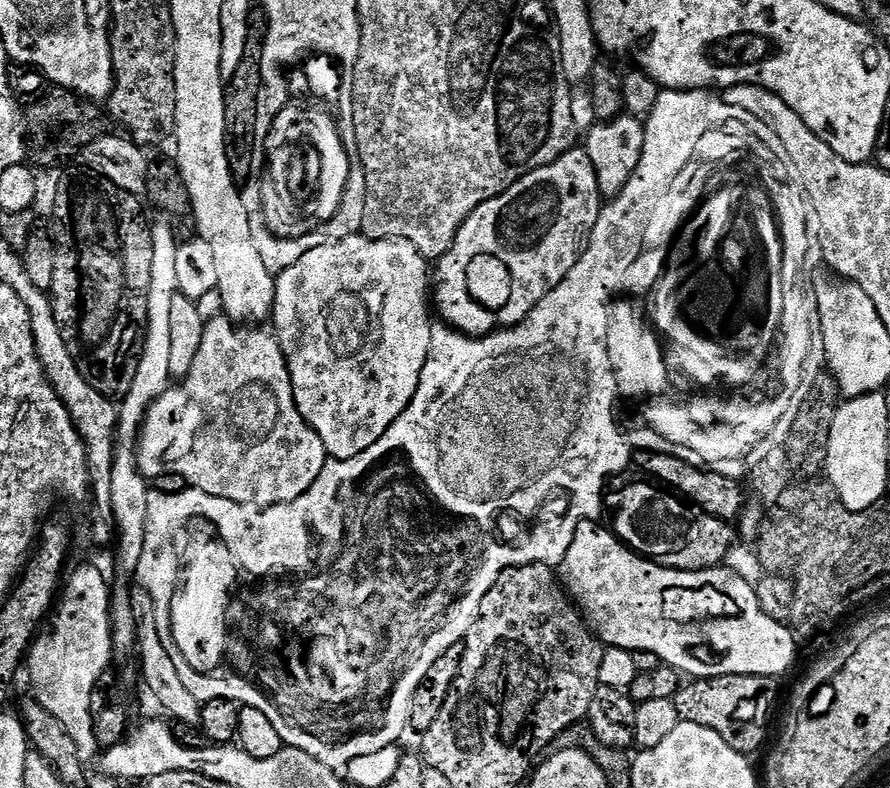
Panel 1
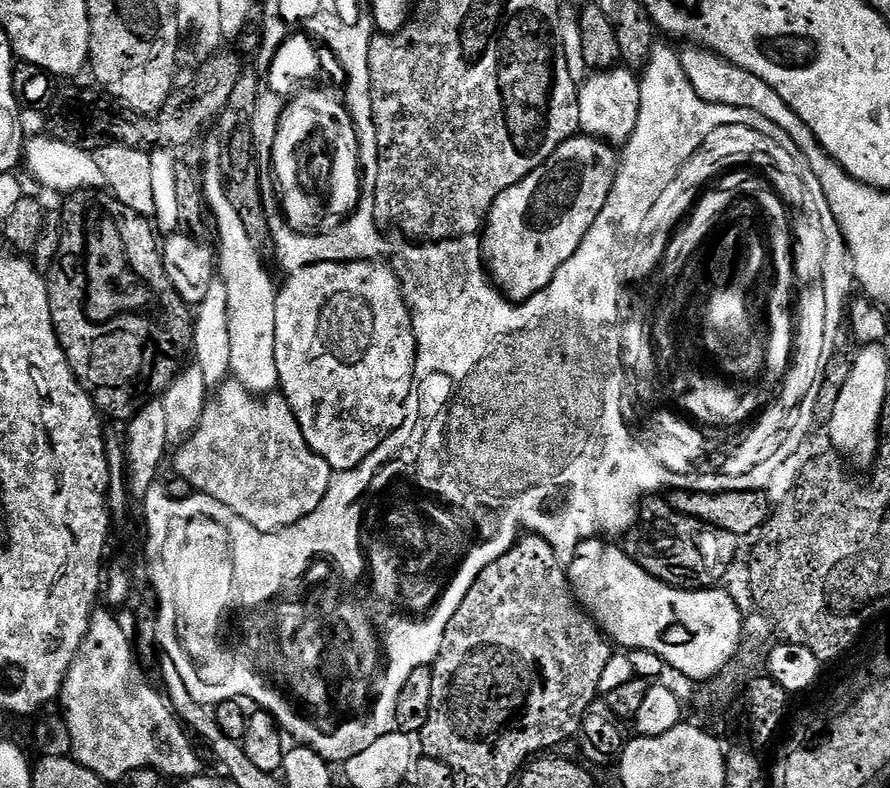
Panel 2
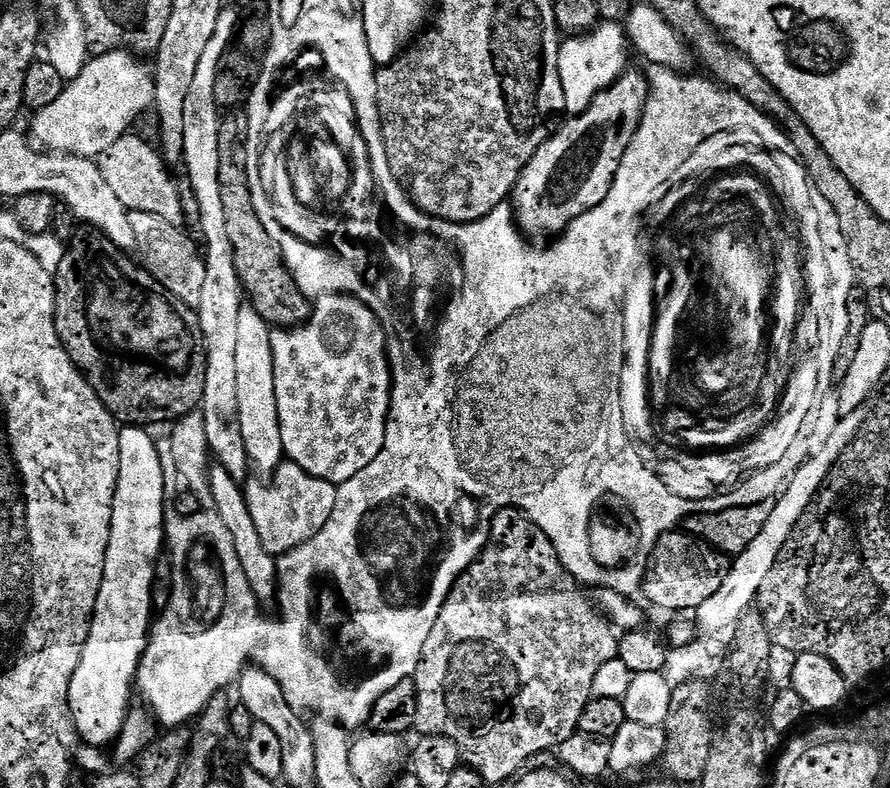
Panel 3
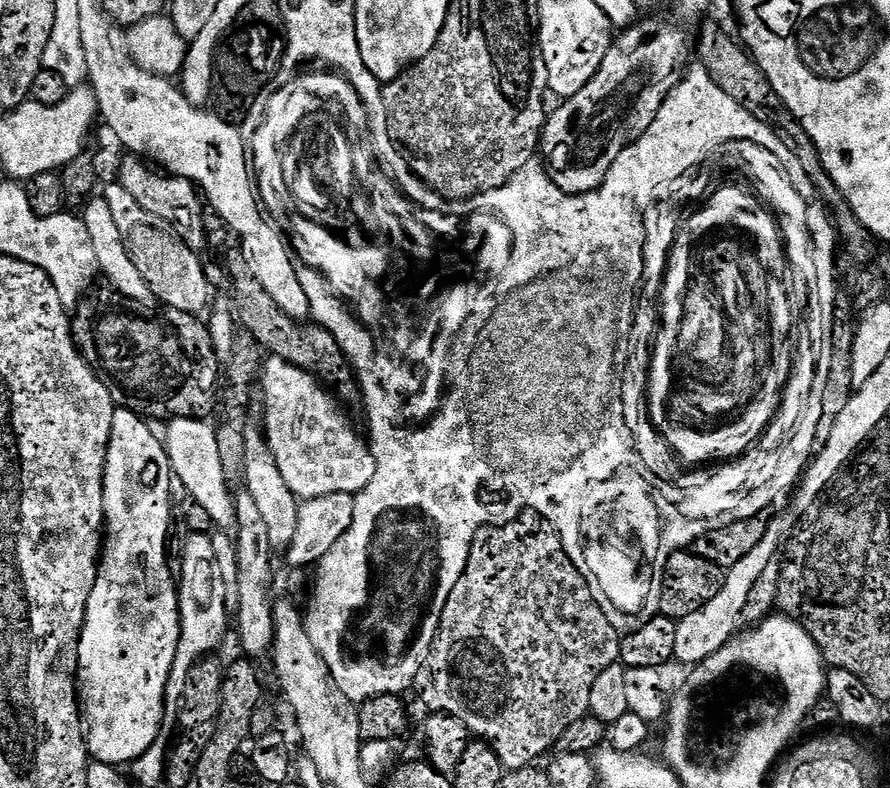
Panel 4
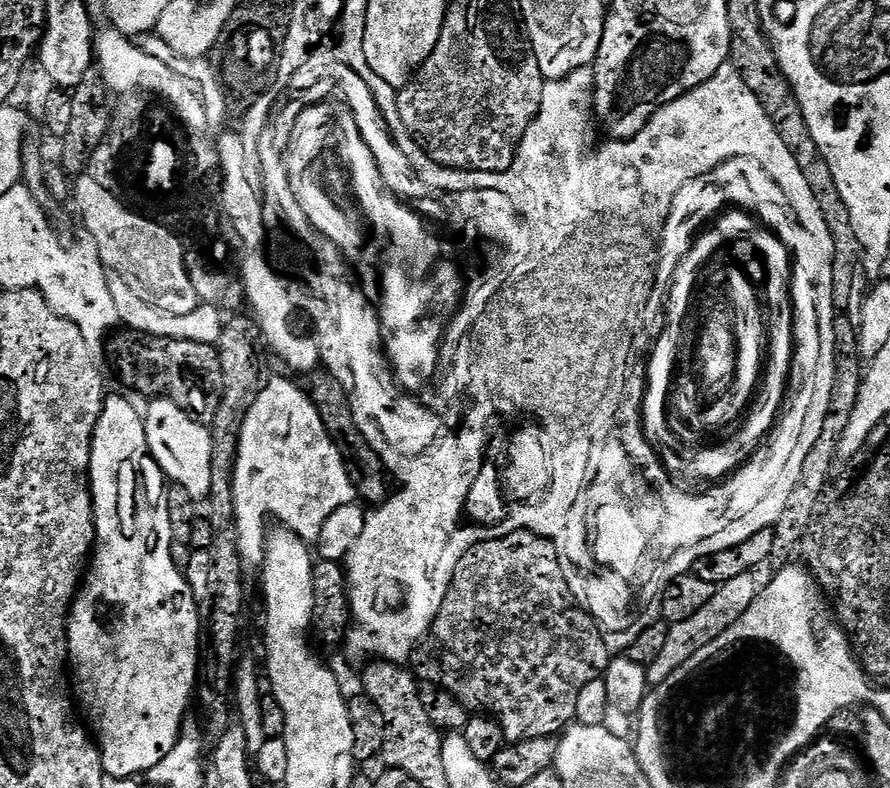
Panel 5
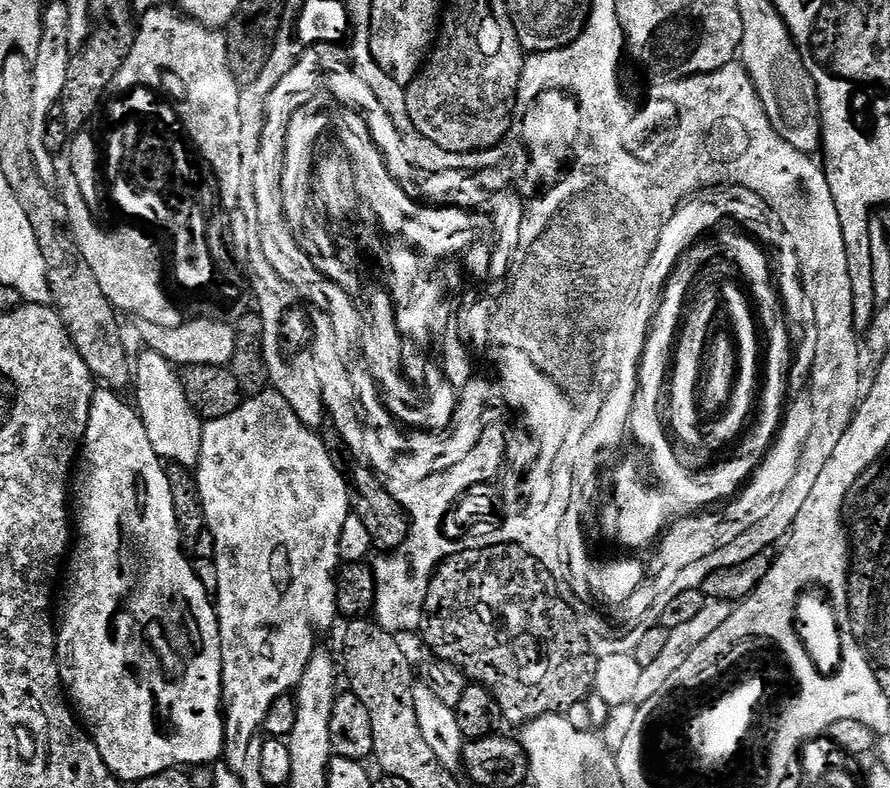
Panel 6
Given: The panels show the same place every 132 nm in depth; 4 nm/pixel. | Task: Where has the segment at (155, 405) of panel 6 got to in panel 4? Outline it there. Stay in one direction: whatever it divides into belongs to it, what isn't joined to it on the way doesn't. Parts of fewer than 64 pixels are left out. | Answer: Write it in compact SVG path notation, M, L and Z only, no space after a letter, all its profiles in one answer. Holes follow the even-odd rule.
M172 420L167 425L166 447L168 461L172 463L175 479L192 495L195 503L210 510L210 518L217 529L236 532L236 497L222 474L222 462L218 458L218 438L215 427L204 420Z

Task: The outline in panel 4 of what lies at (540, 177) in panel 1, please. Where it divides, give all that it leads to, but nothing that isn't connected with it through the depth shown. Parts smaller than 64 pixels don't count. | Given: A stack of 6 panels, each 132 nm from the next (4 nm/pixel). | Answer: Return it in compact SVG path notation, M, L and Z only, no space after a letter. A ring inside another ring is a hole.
M637 19L631 26L623 29L613 39L606 58L602 60L602 66L578 94L563 101L561 108L551 109L550 115L545 119L544 131L542 133L543 151L548 151L546 167L552 174L552 180L566 194L577 196L593 192L600 188L610 174L610 166L646 130L650 130L650 122L658 118L658 110L662 110L662 102L678 86L678 82L684 77L684 73L690 67L690 36L683 32L676 24L668 20L643 20Z

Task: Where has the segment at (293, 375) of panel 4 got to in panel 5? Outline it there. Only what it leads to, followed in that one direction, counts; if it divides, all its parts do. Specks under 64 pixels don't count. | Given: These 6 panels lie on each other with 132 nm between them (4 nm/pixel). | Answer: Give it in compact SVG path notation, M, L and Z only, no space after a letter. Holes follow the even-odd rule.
M269 379L262 394L258 394L258 402L250 406L250 414L246 414L246 422L242 422L236 465L232 471L232 497L240 559L248 566L263 565L264 537L271 516L305 542L316 542L326 518L330 518L338 506L346 506L357 499L356 487L350 482L350 474L344 465L344 455L330 438L318 410L301 385L299 388L288 380Z

